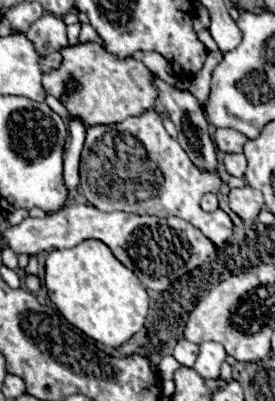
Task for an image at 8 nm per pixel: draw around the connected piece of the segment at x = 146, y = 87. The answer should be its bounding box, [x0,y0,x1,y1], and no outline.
[42,42,158,126]

